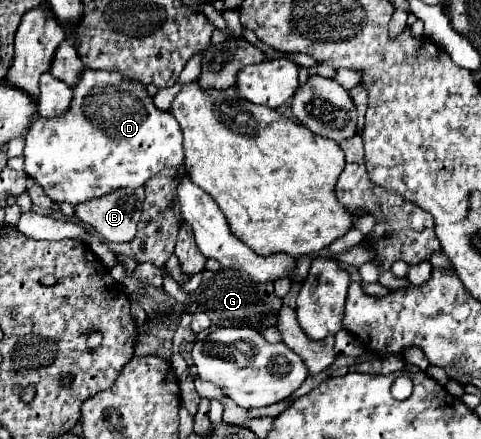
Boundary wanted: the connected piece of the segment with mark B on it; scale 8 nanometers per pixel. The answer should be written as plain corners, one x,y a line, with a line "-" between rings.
144,187
116,189
106,197
88,199
76,205
74,215
106,241
130,241
136,233
144,201

